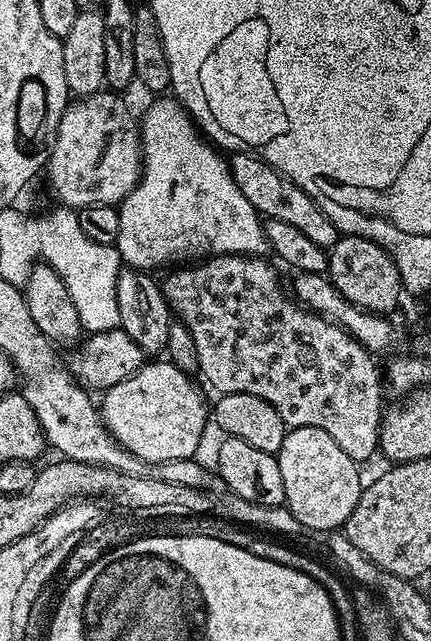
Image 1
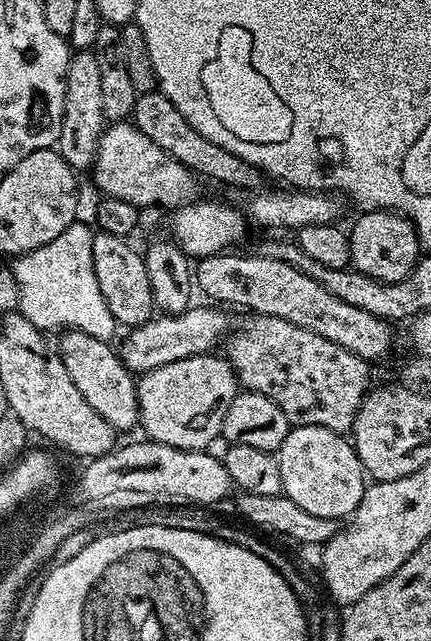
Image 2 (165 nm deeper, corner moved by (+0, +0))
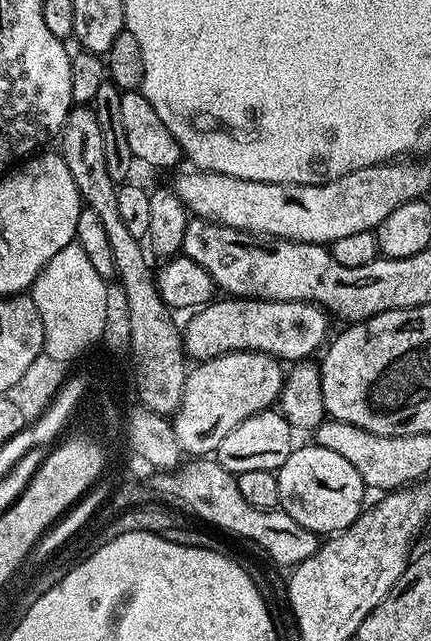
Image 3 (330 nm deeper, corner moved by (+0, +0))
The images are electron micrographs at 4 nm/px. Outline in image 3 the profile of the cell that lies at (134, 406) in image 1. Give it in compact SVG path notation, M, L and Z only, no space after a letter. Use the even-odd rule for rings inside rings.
M228 352L225 356L199 361L195 367L196 369L193 367L187 373L180 404L171 423L181 449L196 458L207 457L213 445L220 444L222 438L226 438L226 434L230 434L230 430L234 430L234 426L238 426L246 418L269 411L279 401L280 390L286 379L282 368L280 372L281 361L277 357L267 356L264 352Z

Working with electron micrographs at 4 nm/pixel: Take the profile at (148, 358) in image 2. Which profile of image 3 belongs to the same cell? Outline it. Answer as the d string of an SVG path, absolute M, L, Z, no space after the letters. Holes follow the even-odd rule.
M216 298L196 308L189 315L192 317L185 324L183 322L183 350L191 359L193 356L193 361L212 360L228 352L264 352L284 362L300 362L311 357L308 355L320 343L323 345L329 335L329 317L318 304L306 301L224 299Z

